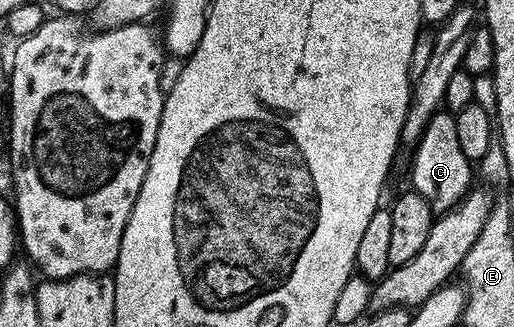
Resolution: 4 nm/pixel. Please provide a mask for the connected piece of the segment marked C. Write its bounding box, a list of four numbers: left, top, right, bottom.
[411,111,473,210]

